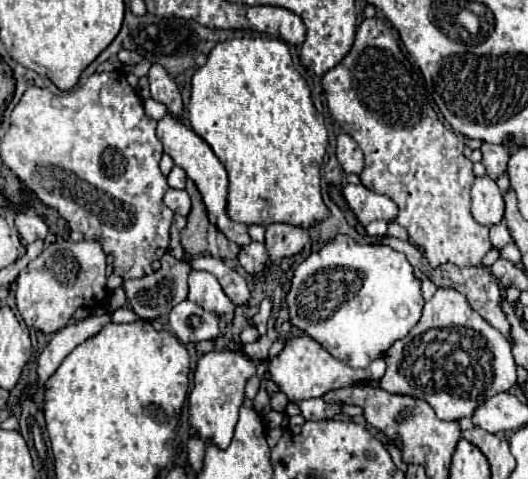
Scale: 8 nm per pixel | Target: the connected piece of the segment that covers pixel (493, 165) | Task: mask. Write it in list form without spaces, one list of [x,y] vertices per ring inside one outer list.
[[[484,142],[480,146],[480,152],[482,152],[482,164],[486,166],[486,174],[488,178],[496,180],[504,170],[506,170],[506,164],[510,160],[510,152],[506,146],[496,146],[496,144],[488,144]]]

